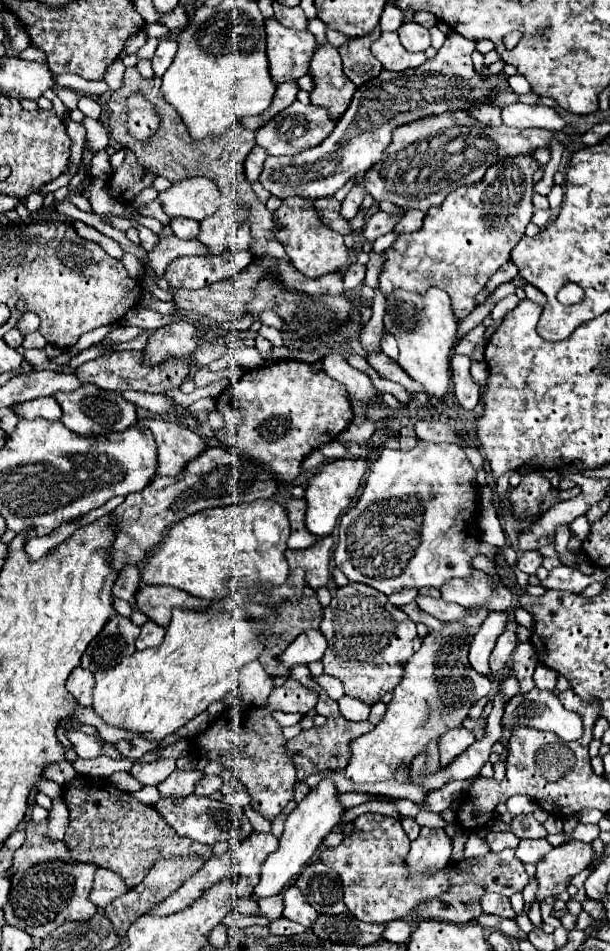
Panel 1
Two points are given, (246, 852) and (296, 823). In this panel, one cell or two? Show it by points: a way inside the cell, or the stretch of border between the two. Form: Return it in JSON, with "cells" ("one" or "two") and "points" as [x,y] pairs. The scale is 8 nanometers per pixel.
{"cells":"two","points":[[260,877],[263,863],[269,858],[269,855],[275,853],[279,848],[279,839],[283,834],[285,821],[287,821],[287,817],[298,804]]}

